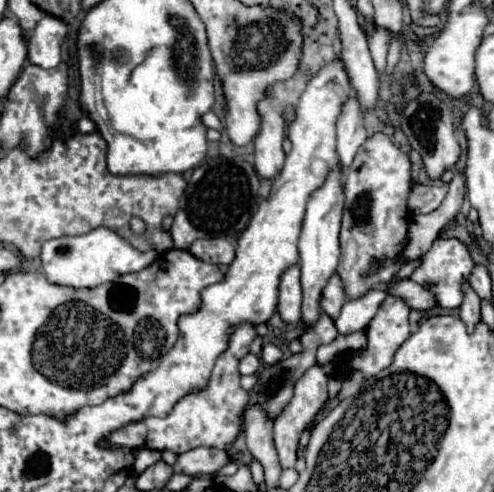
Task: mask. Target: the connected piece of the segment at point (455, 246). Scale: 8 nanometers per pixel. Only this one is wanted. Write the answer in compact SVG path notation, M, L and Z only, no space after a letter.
M437 239L437 241L433 241L433 247L423 255L423 265L409 279L423 285L429 291L433 291L439 307L457 309L457 307L461 307L461 301L465 297L461 285L465 285L465 281L469 281L473 267L475 267L475 261L471 259L469 251L465 249L465 245L461 241L457 241L457 239Z

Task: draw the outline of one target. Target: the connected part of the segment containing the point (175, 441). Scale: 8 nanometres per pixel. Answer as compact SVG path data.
M249 323L237 325L227 351L217 359L215 369L211 373L211 381L207 389L201 389L197 393L185 395L171 415L165 419L159 417L147 417L139 423L133 423L125 429L119 429L111 433L109 441L105 445L109 447L131 447L131 449L157 449L157 451L173 451L173 453L185 453L197 447L215 447L215 449L227 449L239 435L241 423L243 423L243 413L249 405L249 393L243 391L239 385L239 361L249 353L249 345L255 339L255 327Z

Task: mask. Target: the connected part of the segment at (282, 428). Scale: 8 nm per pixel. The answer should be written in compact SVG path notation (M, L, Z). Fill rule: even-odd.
M313 365L311 369L307 369L307 373L297 381L295 385L295 395L289 401L289 405L285 407L283 415L273 423L273 431L275 431L275 447L281 459L281 467L295 467L297 461L297 445L299 445L299 437L301 433L309 427L311 419L315 417L315 413L323 407L323 403L327 401L327 375L323 373L323 369L319 365Z

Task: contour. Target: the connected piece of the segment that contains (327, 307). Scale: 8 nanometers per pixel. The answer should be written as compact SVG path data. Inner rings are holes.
M333 275L323 289L321 309L323 309L323 313L327 313L335 321L339 317L339 311L341 311L345 301L347 301L347 297L345 297L345 291L343 291L343 283L337 275Z

